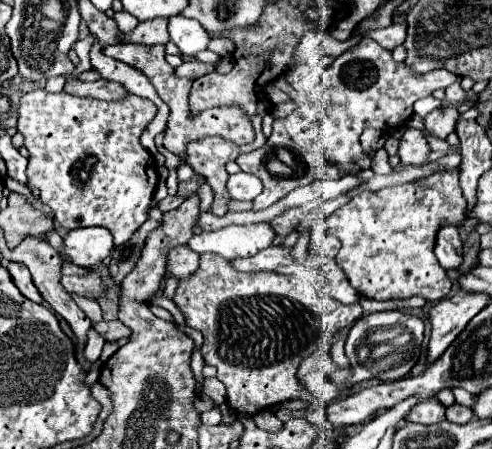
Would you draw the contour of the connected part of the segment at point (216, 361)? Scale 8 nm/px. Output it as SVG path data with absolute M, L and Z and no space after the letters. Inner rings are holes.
M216 254L200 256L198 270L190 278L178 282L172 300L182 310L186 324L202 332L204 336L202 356L206 364L216 366L218 380L226 386L230 406L238 414L250 414L250 416L286 400L304 400L310 406L314 398L300 384L296 376L300 362L306 356L310 356L318 346L322 346L326 340L330 340L336 332L356 322L364 312L360 304L346 306L322 292L316 294L314 290L302 290L298 280L288 274L236 272L224 258L218 258Z

